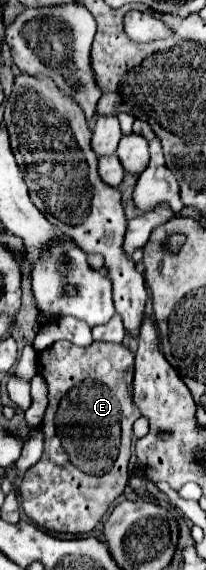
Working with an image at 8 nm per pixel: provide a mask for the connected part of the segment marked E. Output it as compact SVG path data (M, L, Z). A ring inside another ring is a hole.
M56 341L52 347L48 347L46 351L42 351L40 361L38 361L38 373L42 371L42 377L48 381L50 393L50 405L46 409L44 421L40 425L40 431L44 435L44 453L40 457L40 461L36 465L32 465L26 473L24 479L20 483L20 503L22 509L26 513L28 519L32 519L38 527L48 529L48 531L58 531L58 533L88 533L92 531L104 517L104 513L114 505L114 501L124 493L124 487L128 483L128 461L130 461L130 453L132 453L132 423L140 417L138 407L132 403L132 379L134 379L134 355L124 347L124 345L114 345L114 343L100 343L94 341L88 347L78 347L72 345L70 341Z

